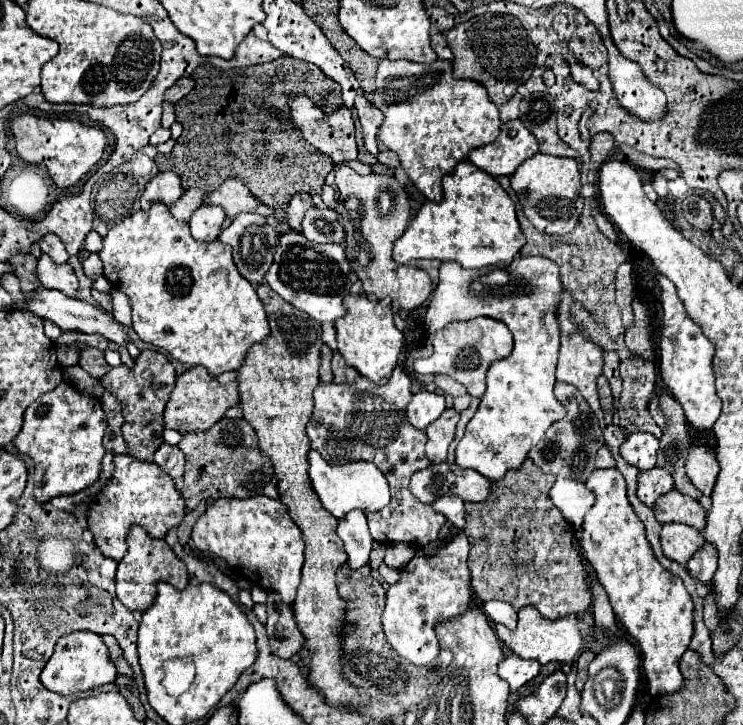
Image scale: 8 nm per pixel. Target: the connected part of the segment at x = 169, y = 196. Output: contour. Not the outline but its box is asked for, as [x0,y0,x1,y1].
[140,172,182,212]

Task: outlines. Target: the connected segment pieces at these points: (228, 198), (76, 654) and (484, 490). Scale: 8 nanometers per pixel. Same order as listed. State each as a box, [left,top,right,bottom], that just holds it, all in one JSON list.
[[206,180,272,218],[40,630,116,694],[410,464,490,504]]

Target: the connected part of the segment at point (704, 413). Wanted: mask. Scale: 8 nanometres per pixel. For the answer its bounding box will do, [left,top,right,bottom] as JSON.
[656,274,722,430]

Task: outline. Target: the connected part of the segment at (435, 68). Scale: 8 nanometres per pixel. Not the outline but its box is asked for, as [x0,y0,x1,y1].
[372,60,500,202]

